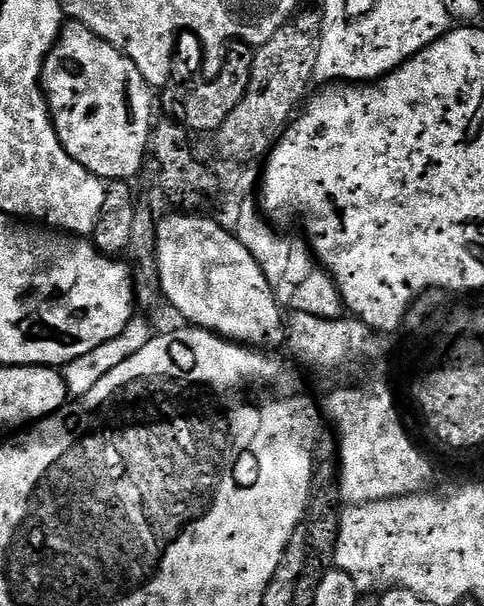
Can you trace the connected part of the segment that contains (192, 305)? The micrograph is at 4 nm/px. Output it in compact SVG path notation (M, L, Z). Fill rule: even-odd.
M172 212L176 214L168 214L164 219L156 222L157 230L157 246L156 246L156 270L159 278L158 290L161 295L168 297L168 302L185 318L185 323L191 324L193 327L202 330L211 330L213 334L218 334L222 338L227 338L233 342L247 344L253 348L272 348L268 346L276 346L286 338L286 330L282 325L282 314L280 318L280 306L276 303L278 294L275 289L267 282L266 276L263 274L262 267L259 266L255 253L245 243L236 238L235 233L231 229L228 230L224 226L219 226L212 218L199 218L196 212Z

